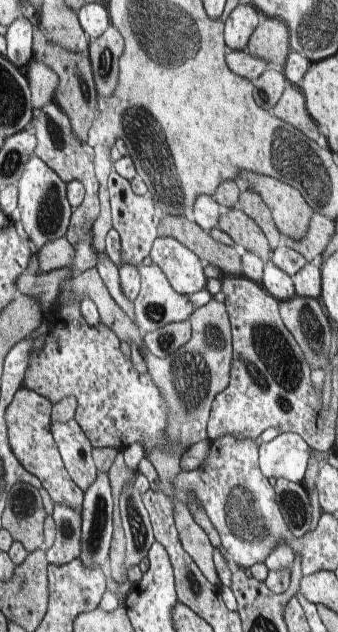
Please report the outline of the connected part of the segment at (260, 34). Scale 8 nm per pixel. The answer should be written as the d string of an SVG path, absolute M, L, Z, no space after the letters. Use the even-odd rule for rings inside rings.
M265 16L255 29L246 51L256 59L264 59L272 66L282 68L288 57L288 27L280 18Z

